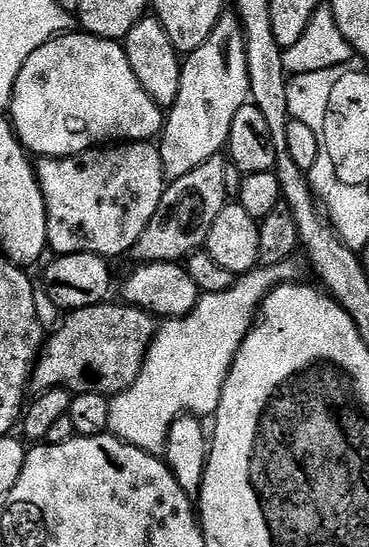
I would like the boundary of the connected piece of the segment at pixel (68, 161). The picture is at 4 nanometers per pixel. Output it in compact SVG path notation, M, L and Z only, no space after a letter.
M152 141L104 145L57 159L44 157L35 164L35 169L46 205L48 245L53 252L56 250L57 256L90 253L103 255L109 261L115 260L115 255L127 256L138 237L146 233L146 225L150 225L150 217L154 217L154 209L158 209L158 201L162 201L166 186L160 148Z

